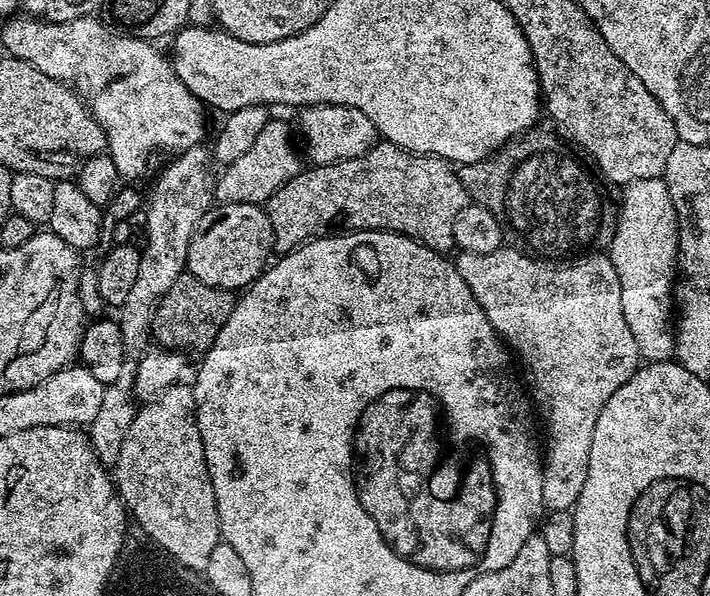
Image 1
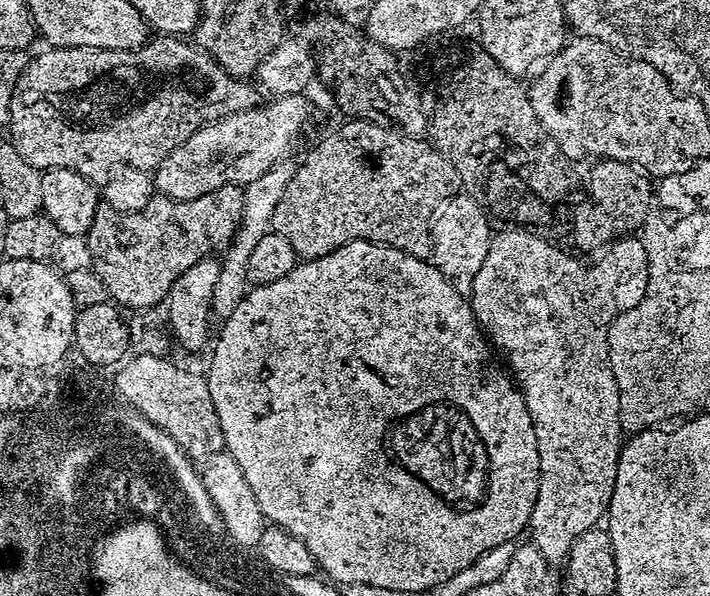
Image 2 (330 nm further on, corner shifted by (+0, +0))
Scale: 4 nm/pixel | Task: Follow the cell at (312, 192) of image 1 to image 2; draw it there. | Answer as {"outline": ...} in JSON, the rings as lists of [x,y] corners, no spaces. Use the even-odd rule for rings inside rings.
{"outline":[[[348,118],[343,121],[345,124],[341,128],[336,128],[308,157],[297,163],[297,173],[286,186],[286,192],[278,201],[277,209],[274,210],[272,227],[290,246],[294,246],[297,257],[304,260],[317,260],[342,246],[346,246],[355,240],[369,240],[375,244],[385,244],[391,248],[402,250],[406,254],[416,256],[419,260],[428,260],[432,254],[432,220],[436,217],[436,211],[444,201],[451,196],[457,195],[458,181],[456,171],[452,163],[439,152],[436,145],[424,138],[408,136],[404,132],[398,132],[394,128],[383,128],[369,120],[358,120]]]}

